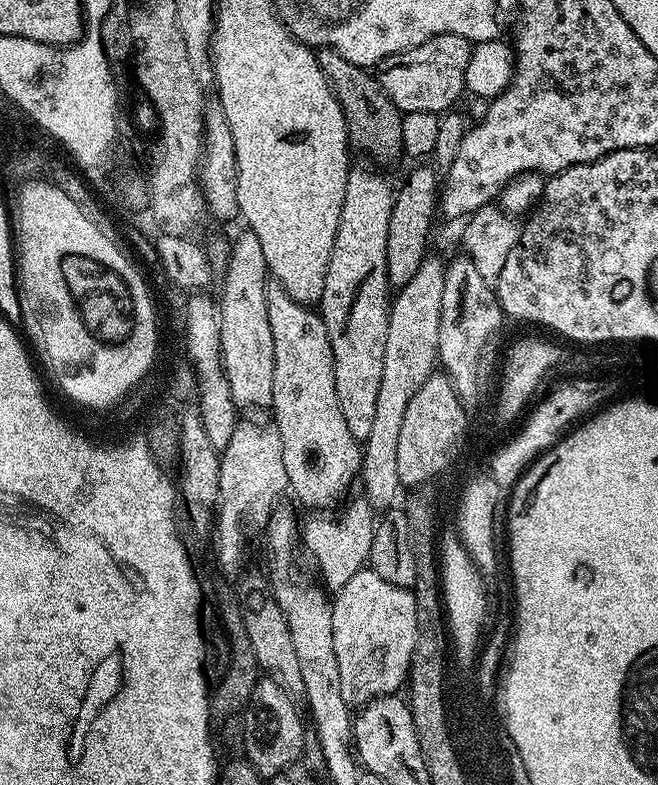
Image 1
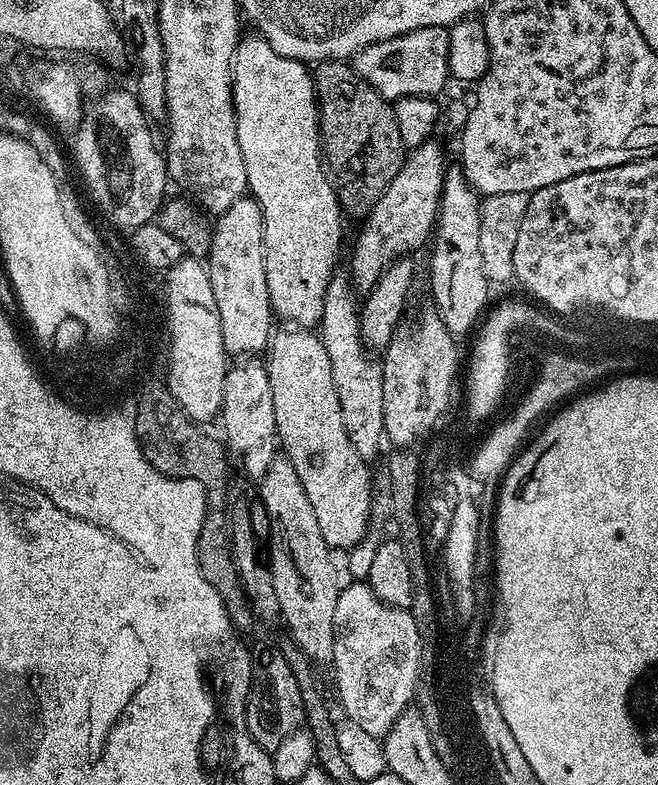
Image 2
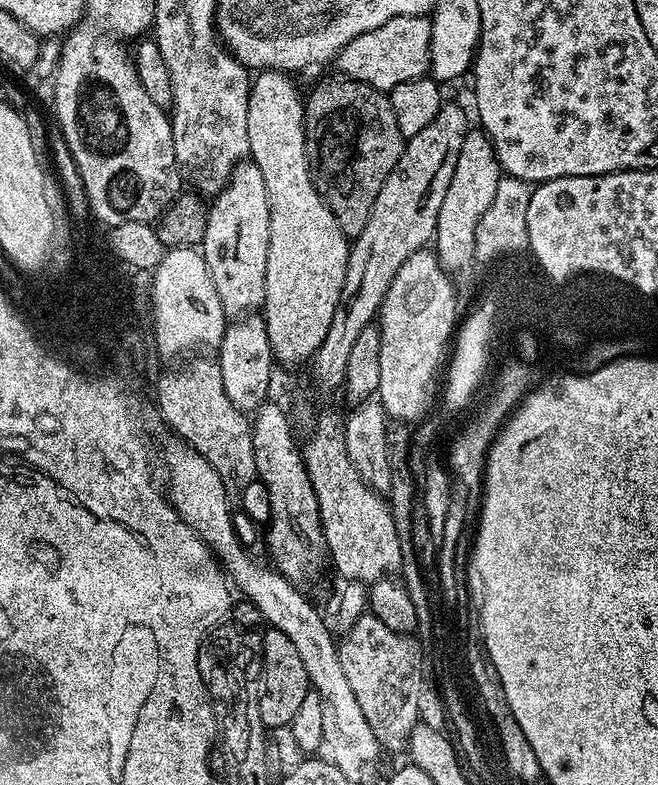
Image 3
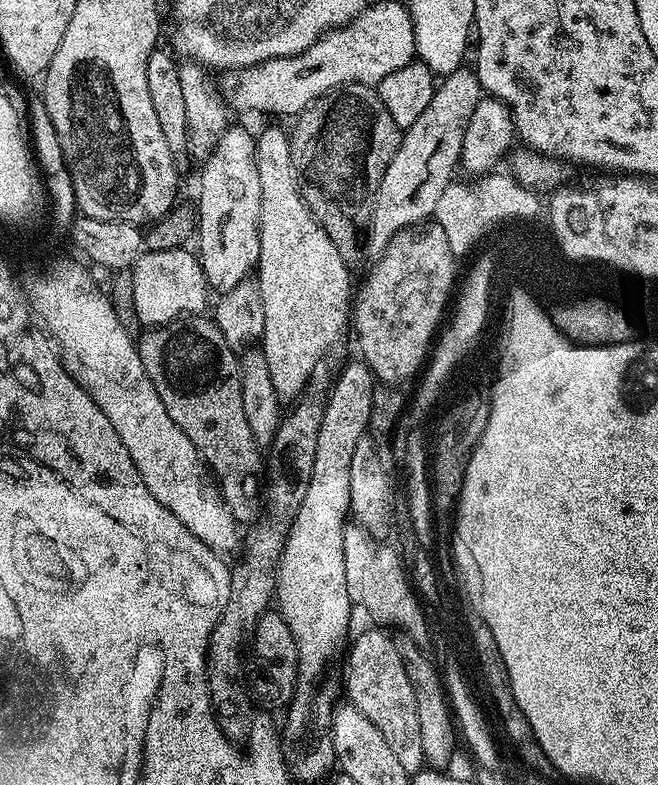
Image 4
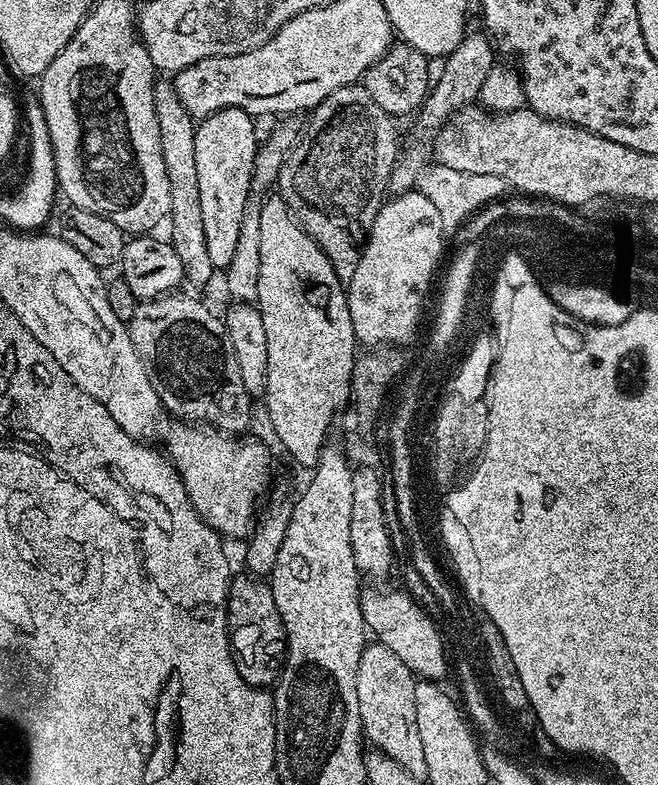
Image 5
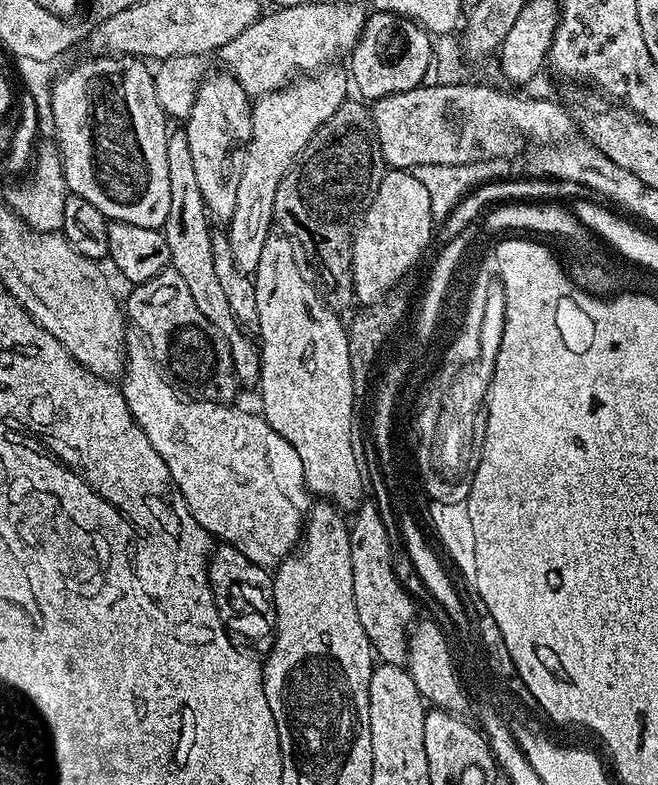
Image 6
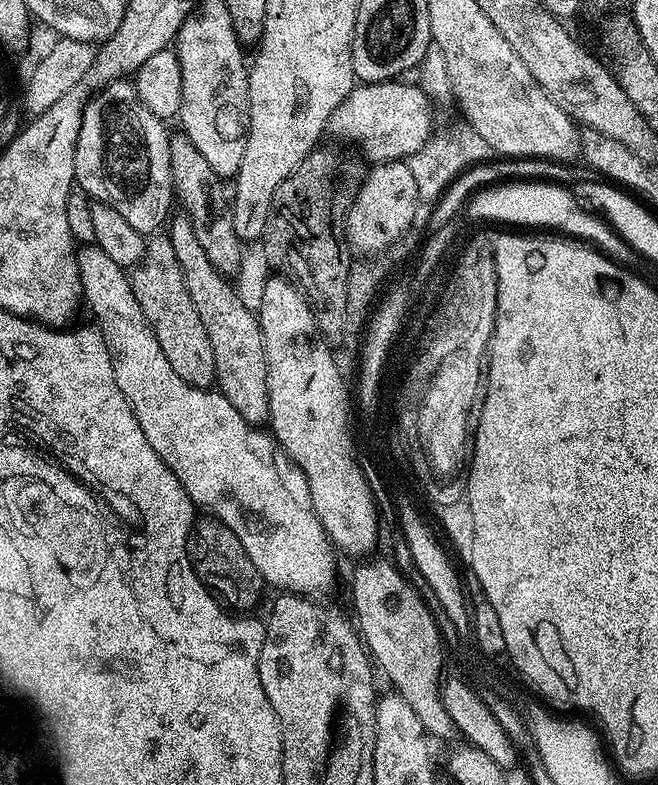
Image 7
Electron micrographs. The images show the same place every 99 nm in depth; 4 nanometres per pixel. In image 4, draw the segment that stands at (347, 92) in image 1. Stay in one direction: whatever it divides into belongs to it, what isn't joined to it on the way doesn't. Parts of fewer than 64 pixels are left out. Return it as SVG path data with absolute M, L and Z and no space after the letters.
M350 84L320 96L295 117L293 124L296 125L290 128L292 165L300 181L302 198L322 230L330 234L330 242L338 246L342 262L356 266L366 256L368 223L376 205L376 191L382 182L382 174L386 174L386 166L390 166L390 158L394 158L398 150L402 130L394 118L390 118L390 110L382 106L379 94L363 84Z

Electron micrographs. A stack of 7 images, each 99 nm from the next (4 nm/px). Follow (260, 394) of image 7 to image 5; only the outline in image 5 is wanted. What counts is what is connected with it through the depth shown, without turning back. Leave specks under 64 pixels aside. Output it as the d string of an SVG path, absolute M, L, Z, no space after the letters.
M168 78L157 79L154 86L154 114L158 114L158 138L162 142L162 162L166 162L166 178L170 178L170 225L172 249L182 262L187 279L204 284L214 275L210 253L206 251L206 230L202 226L202 201L198 199L198 169L194 162L194 134L197 121L182 106L175 83Z

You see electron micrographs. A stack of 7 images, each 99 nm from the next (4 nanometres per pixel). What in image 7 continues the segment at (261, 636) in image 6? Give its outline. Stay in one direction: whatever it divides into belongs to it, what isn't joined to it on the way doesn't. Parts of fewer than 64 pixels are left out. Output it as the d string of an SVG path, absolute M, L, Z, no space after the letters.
M204 514L195 521L190 533L190 555L192 565L198 578L208 587L229 609L252 610L266 591L264 579L258 574L254 562L250 562L250 554L238 540L238 534L230 530L215 516Z

